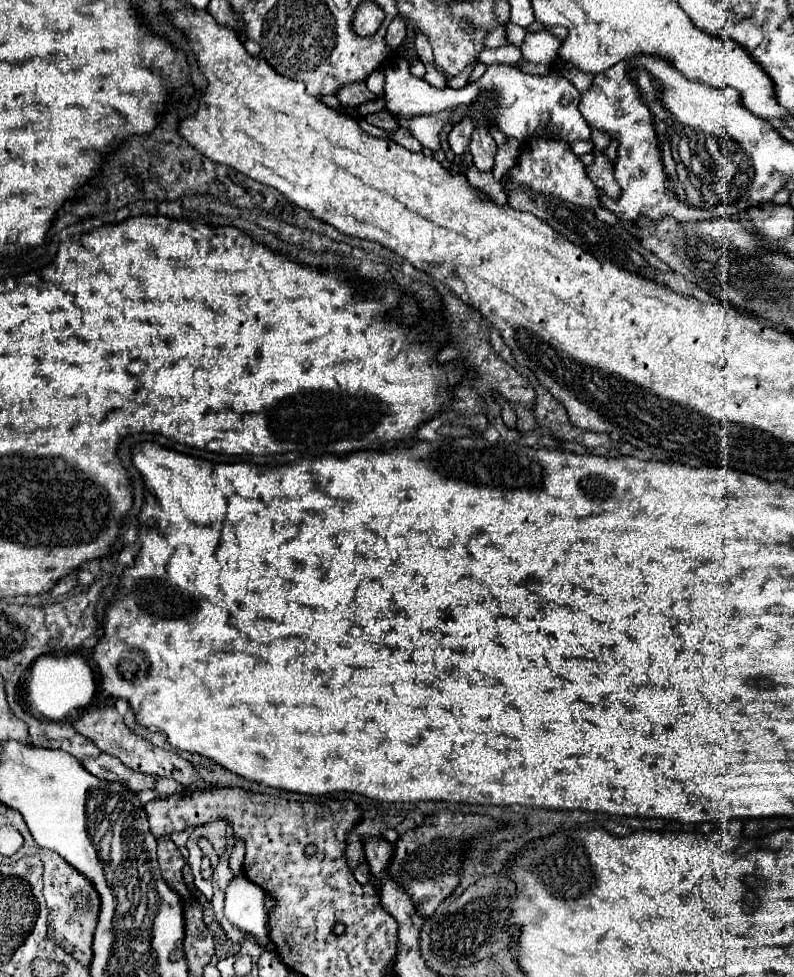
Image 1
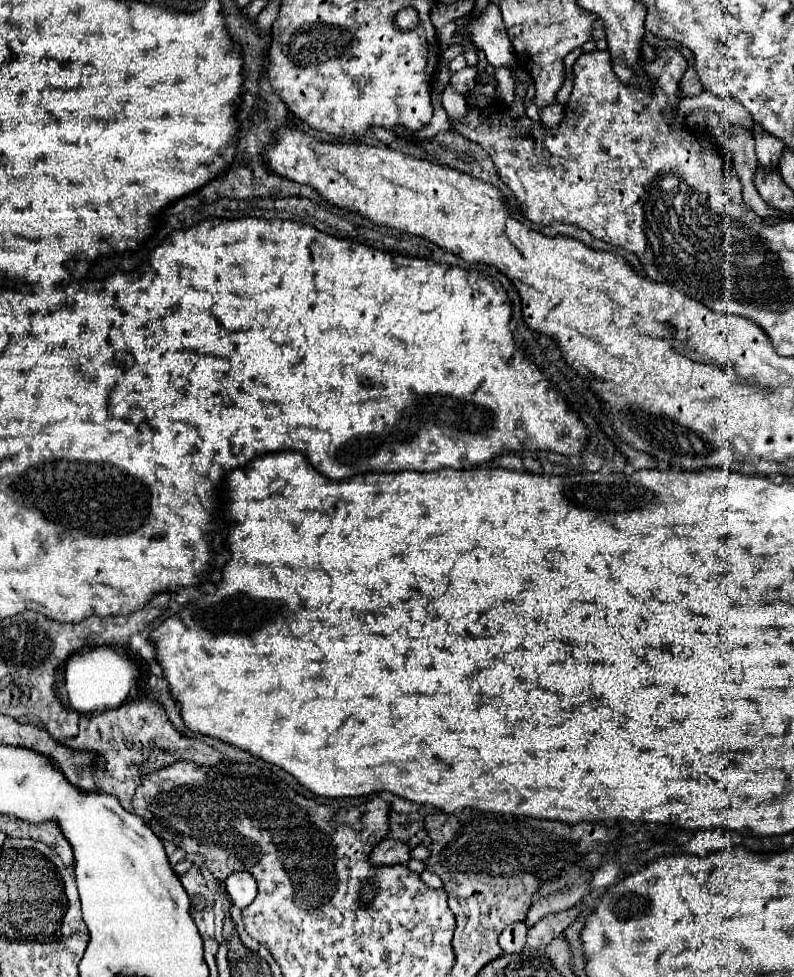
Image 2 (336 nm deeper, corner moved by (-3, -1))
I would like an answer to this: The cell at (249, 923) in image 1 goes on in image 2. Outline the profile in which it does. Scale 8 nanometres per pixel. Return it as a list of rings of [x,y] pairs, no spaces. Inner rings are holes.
[[[245,872],[231,874],[231,876],[225,880],[225,890],[227,890],[231,902],[233,902],[237,908],[249,906],[249,904],[253,902],[255,894],[257,894],[255,880],[251,878],[251,874],[245,874]]]

